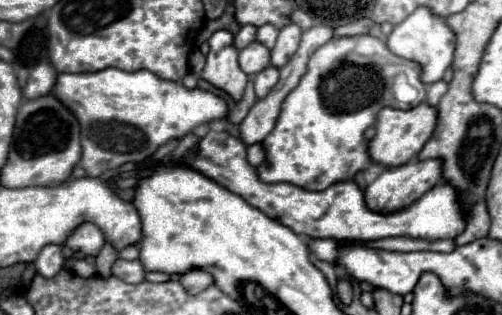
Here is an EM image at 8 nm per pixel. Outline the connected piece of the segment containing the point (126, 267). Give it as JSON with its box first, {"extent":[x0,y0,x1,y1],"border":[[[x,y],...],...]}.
{"extent":[112,259,146,283],"border":[[[118,259],[112,267],[112,275],[124,279],[126,283],[140,283],[144,281],[146,277],[146,269],[142,267],[142,263],[136,259],[136,261],[124,261],[124,259]]]}

